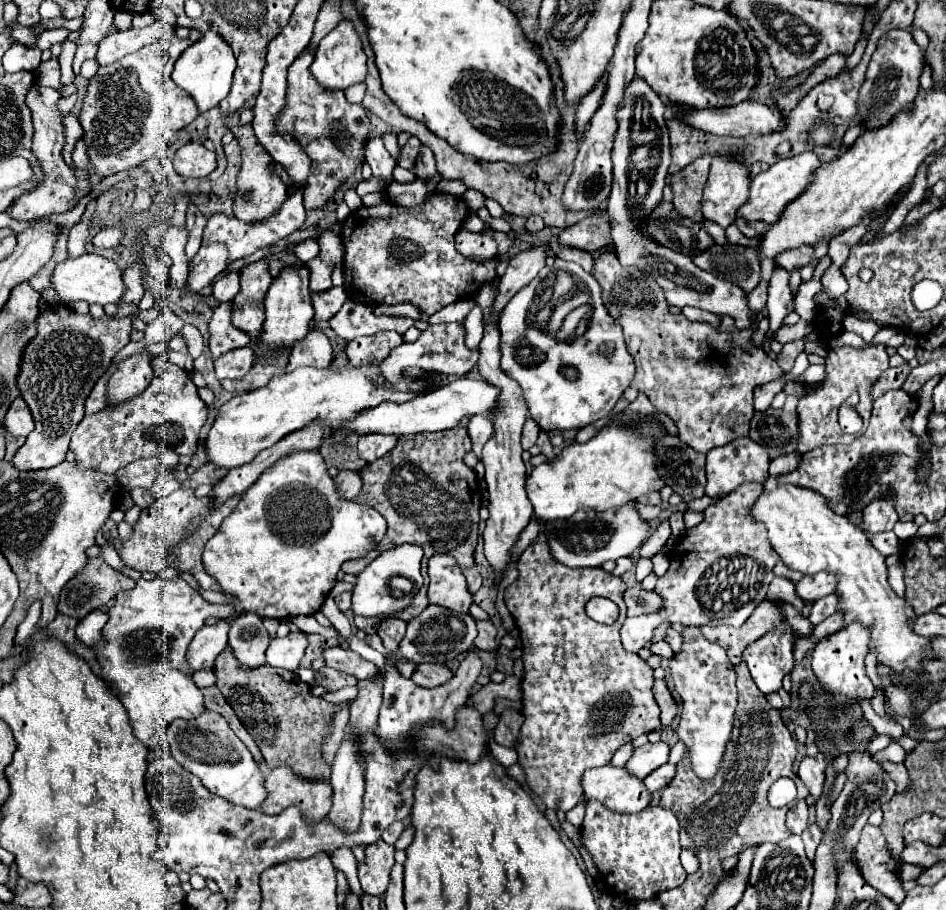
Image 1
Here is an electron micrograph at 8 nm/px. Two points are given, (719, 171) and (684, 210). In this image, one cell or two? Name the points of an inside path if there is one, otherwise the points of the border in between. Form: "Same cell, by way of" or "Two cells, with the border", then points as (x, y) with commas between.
Two cells, with the border (705, 218), (701, 210), (701, 202), (703, 197), (703, 190), (708, 180), (709, 168), (711, 165), (711, 154)

